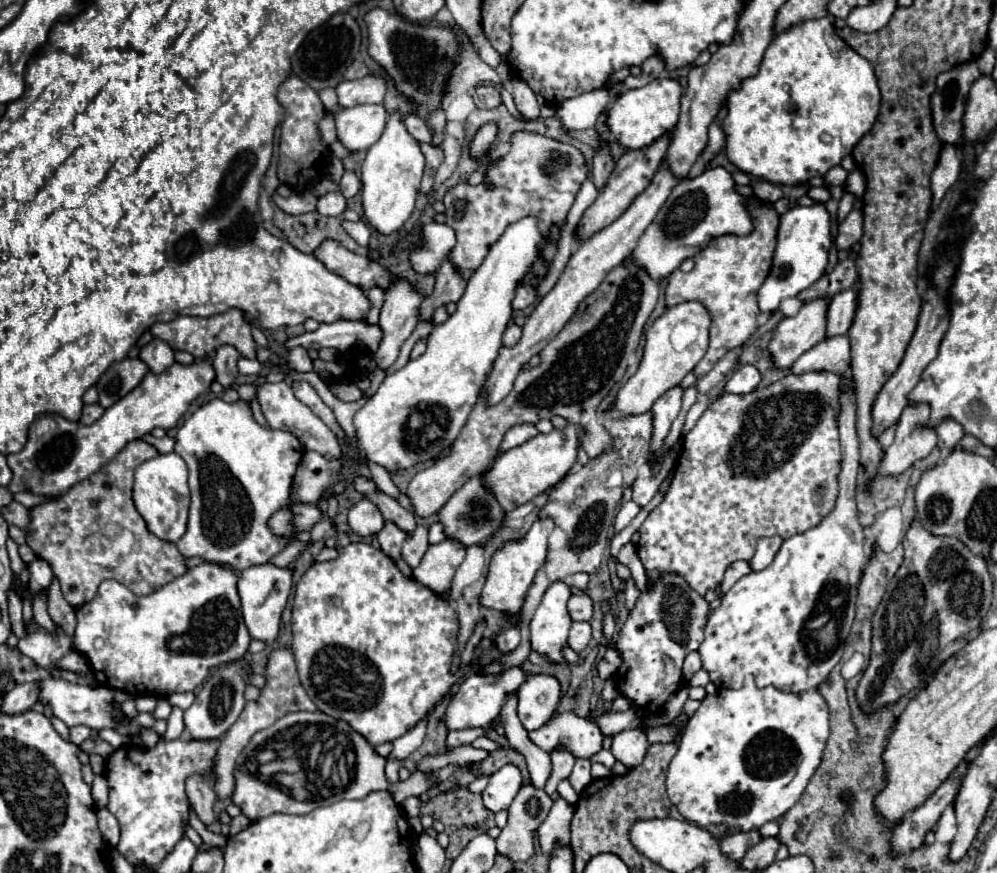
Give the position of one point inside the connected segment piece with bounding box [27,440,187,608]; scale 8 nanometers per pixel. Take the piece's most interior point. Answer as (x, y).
(78, 535)

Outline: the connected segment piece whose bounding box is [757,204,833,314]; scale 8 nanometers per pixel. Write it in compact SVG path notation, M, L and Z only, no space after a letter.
M825 204L815 206L793 206L781 216L779 226L779 244L773 254L771 270L767 280L761 284L757 298L761 312L775 312L779 302L787 296L797 296L801 290L809 288L815 280L819 280L827 268L827 254L833 242L829 230L829 214Z

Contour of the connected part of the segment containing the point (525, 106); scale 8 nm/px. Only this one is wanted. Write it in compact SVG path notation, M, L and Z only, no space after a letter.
M513 78L511 80L511 94L513 94L513 100L515 100L519 114L523 114L525 118L537 118L539 116L539 104L535 100L533 90L527 86L525 80Z

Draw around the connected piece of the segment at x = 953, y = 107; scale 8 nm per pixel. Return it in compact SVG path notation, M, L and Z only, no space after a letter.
M975 62L955 66L937 78L937 90L931 96L931 112L935 132L943 142L957 142L961 136L961 118L969 98L969 90L981 72Z

